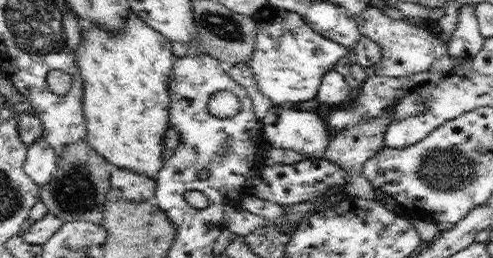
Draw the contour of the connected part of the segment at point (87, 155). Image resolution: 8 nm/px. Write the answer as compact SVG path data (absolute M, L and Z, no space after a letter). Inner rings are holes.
M87 138L65 145L58 158L54 175L41 187L39 201L46 204L50 214L63 222L86 221L102 225L104 204L110 196L112 167L89 145Z

